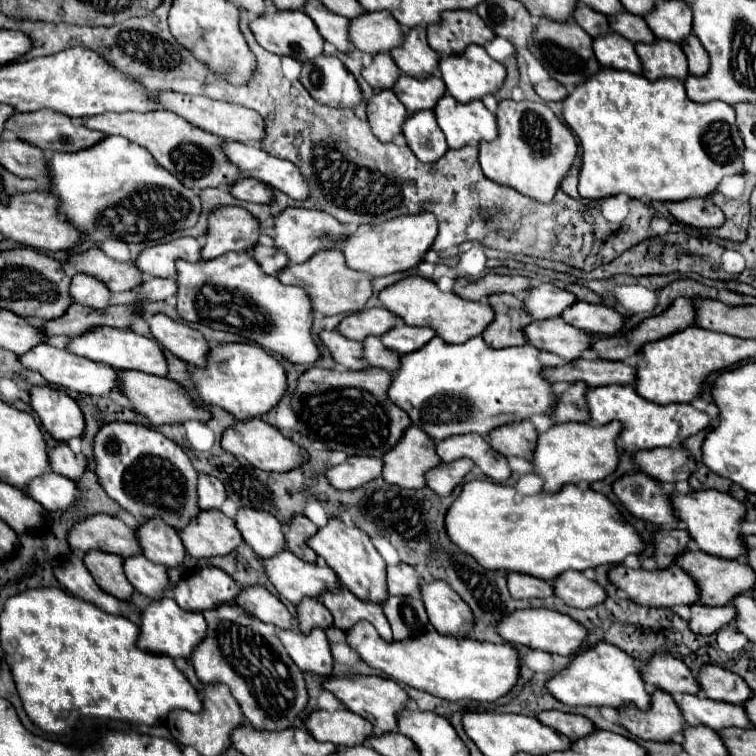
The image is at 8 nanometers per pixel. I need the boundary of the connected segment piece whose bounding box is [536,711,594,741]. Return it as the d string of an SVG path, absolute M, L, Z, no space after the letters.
M542 711L536 715L536 719L542 721L542 725L548 725L554 731L570 737L570 741L586 737L588 733L594 731L594 725L582 715L570 715L562 711Z

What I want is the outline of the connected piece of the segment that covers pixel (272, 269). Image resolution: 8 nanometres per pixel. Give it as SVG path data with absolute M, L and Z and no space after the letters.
M256 245L250 253L256 259L256 263L262 267L262 271L268 275L276 275L278 271L282 271L290 263L288 255L282 253L280 249L274 249L274 247Z

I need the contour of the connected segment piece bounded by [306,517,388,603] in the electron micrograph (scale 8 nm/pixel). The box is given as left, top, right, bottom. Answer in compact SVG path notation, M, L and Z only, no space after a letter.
M330 517L328 523L320 527L306 541L308 541L308 547L314 549L316 555L322 557L332 571L336 571L336 575L340 577L340 583L356 597L364 601L374 601L374 603L382 603L388 597L386 563L364 531L356 529L354 525L346 525L340 517Z

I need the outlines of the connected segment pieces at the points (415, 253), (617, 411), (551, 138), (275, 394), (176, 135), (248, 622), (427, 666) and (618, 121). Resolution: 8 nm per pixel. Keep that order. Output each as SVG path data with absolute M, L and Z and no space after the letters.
M422 211L418 215L400 215L380 225L360 225L350 237L338 243L338 249L344 253L346 263L352 269L366 271L372 277L380 277L418 267L424 261L426 253L432 249L436 235L438 235L436 217L428 211Z
M606 385L596 387L588 391L588 407L592 421L604 425L610 421L620 421L624 425L624 431L618 437L618 445L622 449L628 449L630 445L636 445L638 449L656 449L656 447L678 447L688 437L696 435L698 431L706 429L710 425L710 415L698 411L692 405L684 403L670 403L670 405L658 405L648 403L644 397L632 389L632 385Z
M500 101L496 123L496 141L480 141L480 165L484 175L540 203L550 203L578 153L570 129L558 121L546 103L532 101Z
M226 343L214 347L208 355L208 367L190 367L190 373L206 405L218 405L240 421L266 415L280 403L288 389L286 371L282 363L270 353L266 353L262 347L248 343Z
M158 109L154 113L134 113L134 111L104 113L104 115L94 115L84 119L84 125L88 129L96 129L106 135L126 137L146 147L164 169L176 175L190 189L202 191L202 189L220 187L220 185L230 187L244 177L244 173L234 163L230 163L228 157L222 153L222 143L224 143L222 137L216 137L212 133L206 133L204 129L198 129L196 125L190 125L180 115L166 109Z
M220 605L218 609L208 609L204 611L204 619L208 625L206 639L196 647L196 651L192 651L192 665L196 669L198 679L202 683L226 683L230 687L232 697L238 701L244 719L256 729L288 729L296 721L296 717L306 709L308 693L300 669L288 657L282 643L274 637L276 627L272 623L262 623L260 619L244 613L244 609L240 609L238 605Z
M358 621L346 635L350 649L356 651L366 665L380 669L398 683L428 691L448 701L470 699L492 703L504 697L518 679L518 651L508 643L496 645L468 637L440 635L436 631L426 631L420 637L404 641L384 641L368 621Z
M604 67L596 77L588 77L584 85L576 85L562 101L562 117L582 145L578 193L584 199L594 201L618 193L648 201L684 201L688 197L710 199L722 177L738 175L744 169L744 143L734 121L734 109L722 101L690 101L680 79L662 77L660 81L648 81L642 75Z

